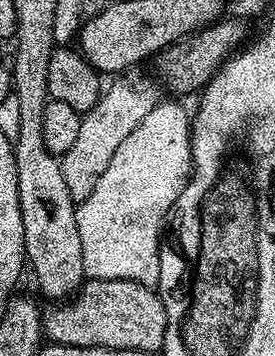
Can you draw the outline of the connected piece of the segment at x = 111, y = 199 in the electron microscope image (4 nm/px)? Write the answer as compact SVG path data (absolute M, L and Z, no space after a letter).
M167 100L153 107L153 111L149 111L133 131L129 131L121 147L117 147L109 167L105 167L105 175L97 179L93 195L78 202L75 210L77 231L81 235L83 271L88 278L125 279L152 287L160 284L159 232L163 229L167 212L178 206L181 191L191 176L191 117L175 102L178 100Z

